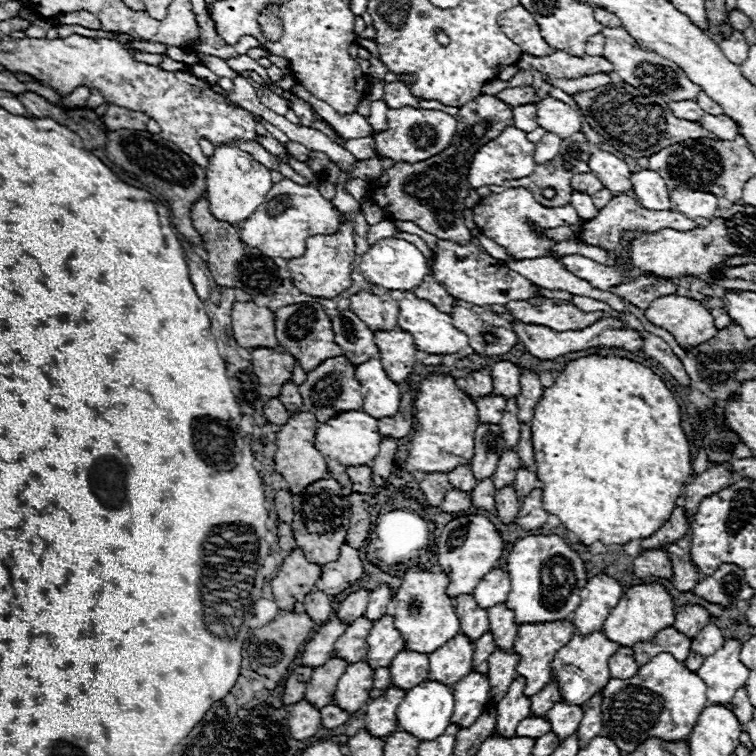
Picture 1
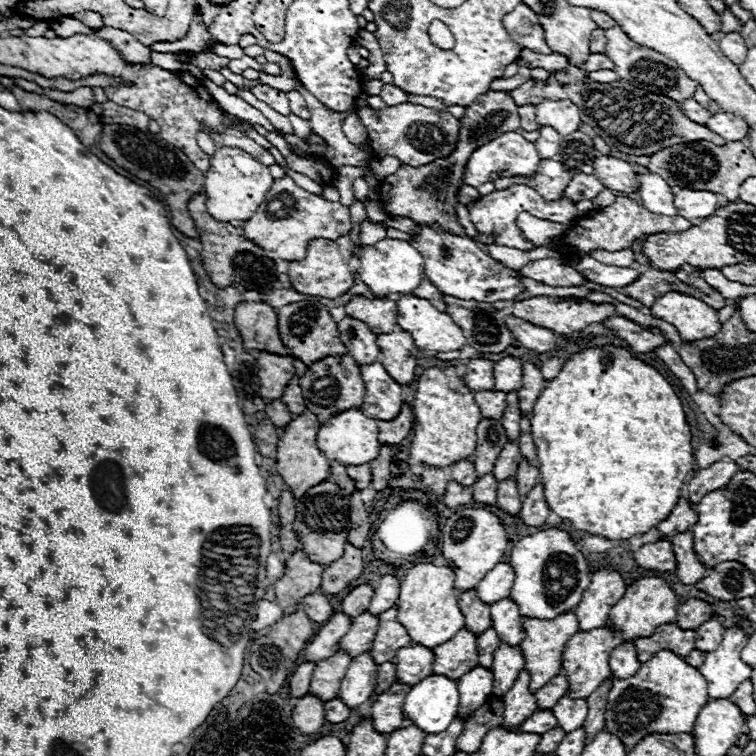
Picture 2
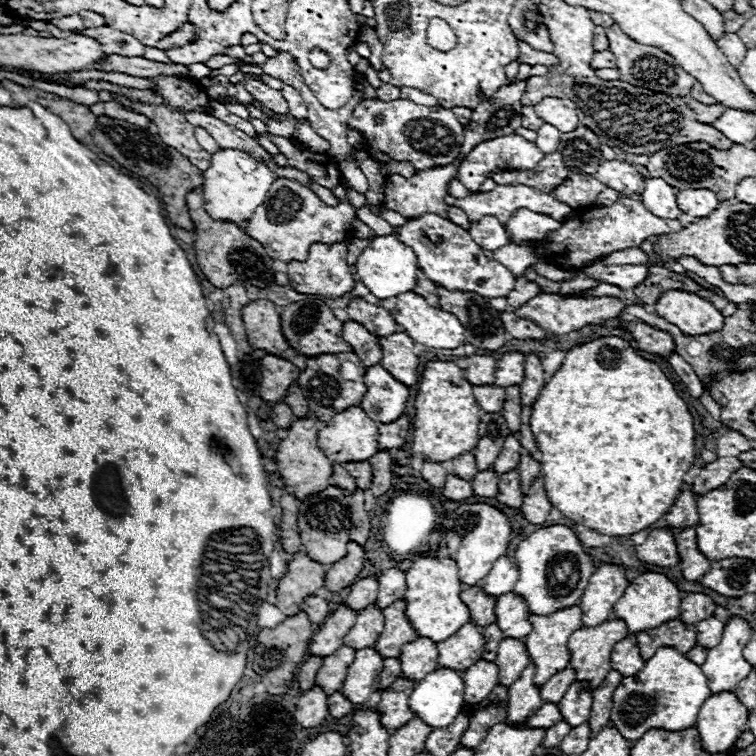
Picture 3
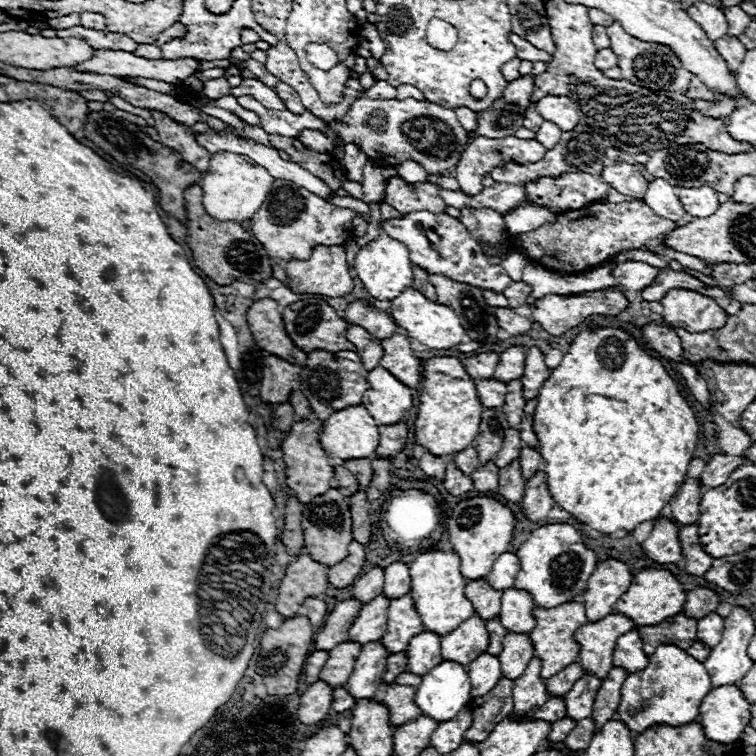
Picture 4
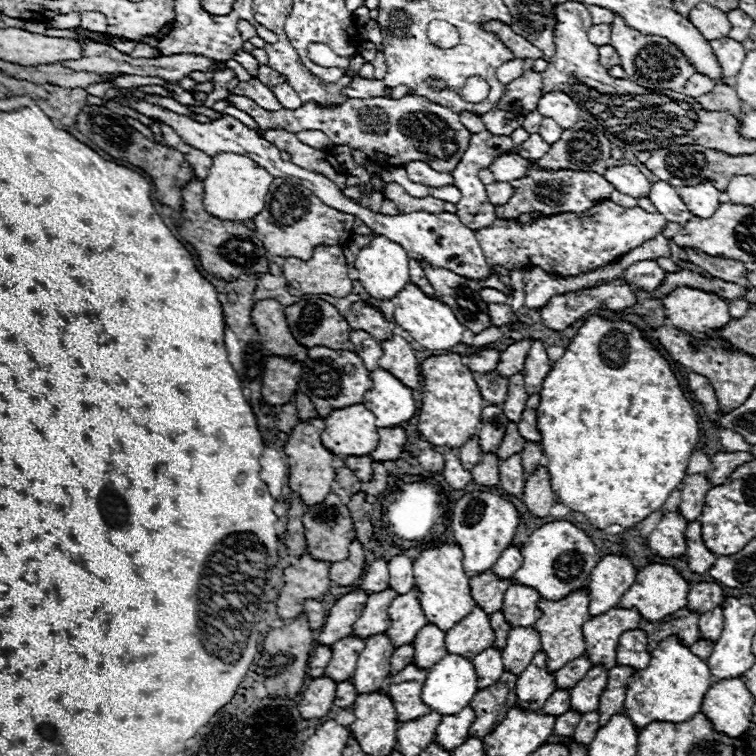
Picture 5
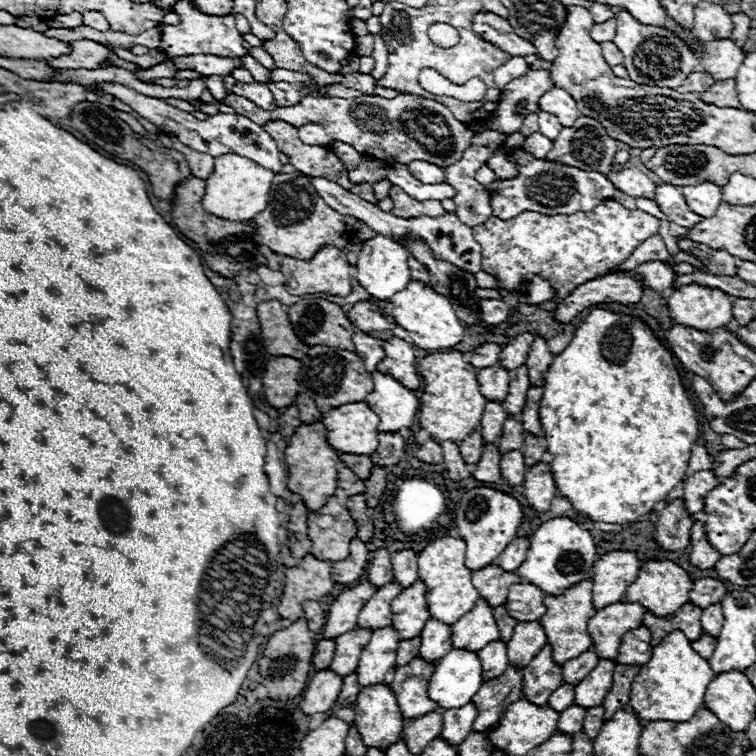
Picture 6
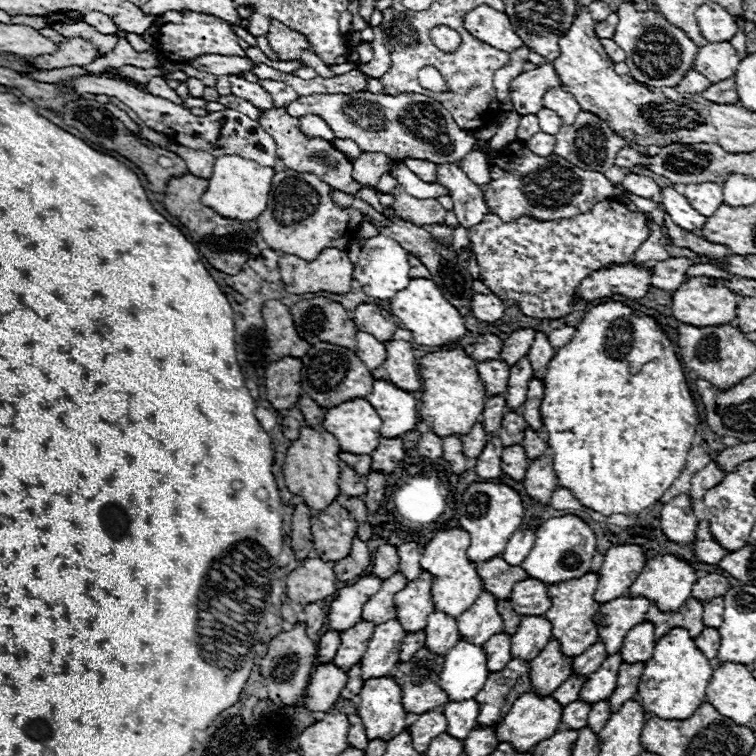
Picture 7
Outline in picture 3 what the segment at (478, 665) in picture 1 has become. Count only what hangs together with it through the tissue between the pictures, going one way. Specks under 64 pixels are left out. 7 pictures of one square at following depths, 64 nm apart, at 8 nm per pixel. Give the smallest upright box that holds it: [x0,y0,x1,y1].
[482,622,502,660]

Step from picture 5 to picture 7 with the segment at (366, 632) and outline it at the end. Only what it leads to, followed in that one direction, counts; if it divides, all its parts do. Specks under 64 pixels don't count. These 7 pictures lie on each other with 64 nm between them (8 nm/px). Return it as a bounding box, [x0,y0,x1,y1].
[362,572,408,624]

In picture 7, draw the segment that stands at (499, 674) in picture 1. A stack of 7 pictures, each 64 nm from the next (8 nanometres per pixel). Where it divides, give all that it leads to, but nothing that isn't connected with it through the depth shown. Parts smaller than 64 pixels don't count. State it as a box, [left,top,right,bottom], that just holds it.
[512,616,552,660]

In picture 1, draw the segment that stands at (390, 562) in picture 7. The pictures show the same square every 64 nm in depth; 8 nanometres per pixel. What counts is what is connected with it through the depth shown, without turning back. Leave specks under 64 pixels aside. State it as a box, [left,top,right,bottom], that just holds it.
[336,590,370,624]

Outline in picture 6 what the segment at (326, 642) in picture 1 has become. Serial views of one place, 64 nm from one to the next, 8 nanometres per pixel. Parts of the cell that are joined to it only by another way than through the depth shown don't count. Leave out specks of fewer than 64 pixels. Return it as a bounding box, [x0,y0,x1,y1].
[322,580,378,638]

